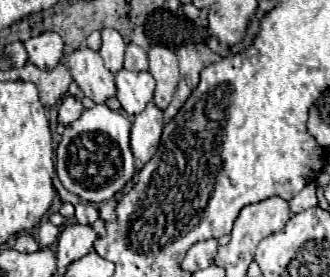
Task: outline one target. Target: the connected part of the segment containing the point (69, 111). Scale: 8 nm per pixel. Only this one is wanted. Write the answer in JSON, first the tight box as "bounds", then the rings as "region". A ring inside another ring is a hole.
{"bounds":[58,94,84,124],"region":[[[66,94],[66,98],[62,100],[62,104],[58,108],[58,122],[70,124],[82,114],[82,110],[84,110],[84,106],[82,106],[80,98],[76,98],[72,94]]]}

